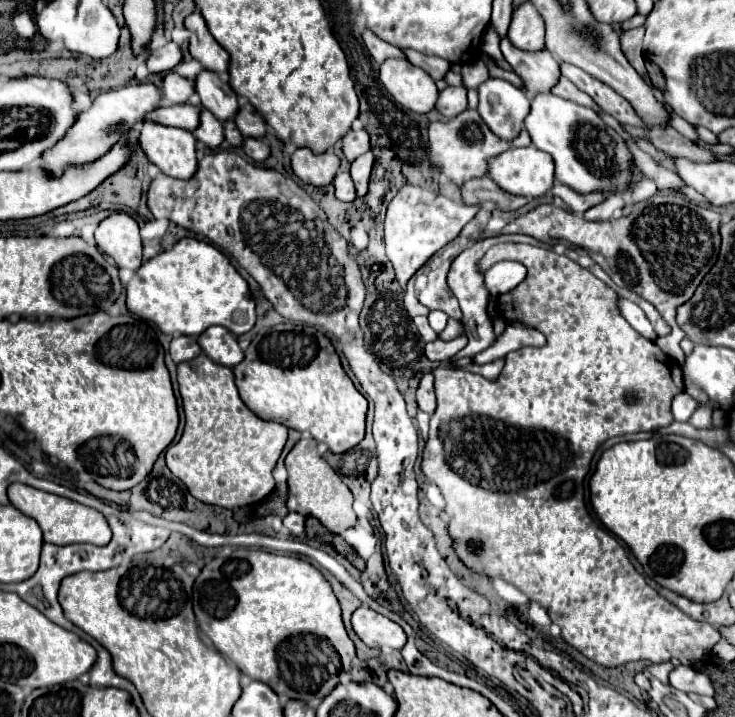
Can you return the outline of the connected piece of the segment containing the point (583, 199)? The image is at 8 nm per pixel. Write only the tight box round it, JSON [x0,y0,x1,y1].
[552,185,602,213]

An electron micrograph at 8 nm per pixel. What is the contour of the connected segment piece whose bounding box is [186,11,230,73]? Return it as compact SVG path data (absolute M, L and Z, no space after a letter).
M194 11L190 17L186 17L186 29L192 33L190 55L196 61L200 61L204 69L210 69L214 73L226 73L228 63L230 63L230 55L210 35L210 31L198 11Z

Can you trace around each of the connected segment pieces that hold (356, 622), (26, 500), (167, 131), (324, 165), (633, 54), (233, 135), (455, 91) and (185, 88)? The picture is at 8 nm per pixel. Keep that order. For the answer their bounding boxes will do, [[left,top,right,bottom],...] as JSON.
[[352,605,406,649],[8,483,110,545],[138,121,196,179],[292,149,340,185],[620,27,646,75],[224,121,244,147],[436,87,468,119],[162,73,194,105]]

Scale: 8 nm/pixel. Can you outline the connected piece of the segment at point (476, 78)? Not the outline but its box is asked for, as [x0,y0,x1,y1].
[460,59,488,89]

